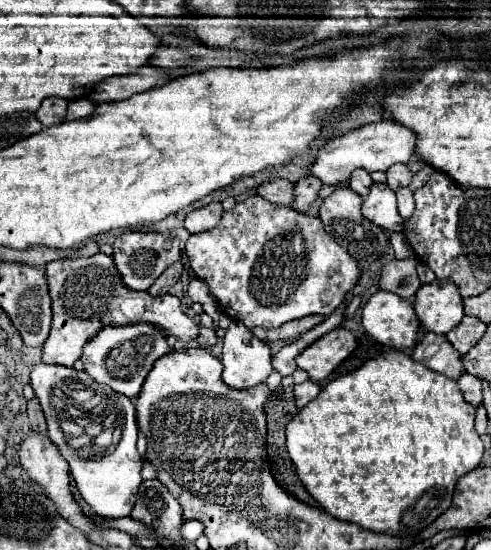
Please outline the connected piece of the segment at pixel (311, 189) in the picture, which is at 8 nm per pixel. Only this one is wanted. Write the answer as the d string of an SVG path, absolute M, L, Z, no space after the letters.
M312 175L302 177L298 183L294 183L294 199L292 199L290 207L304 213L310 207L310 203L318 197L320 187L322 187L320 179L314 179Z

